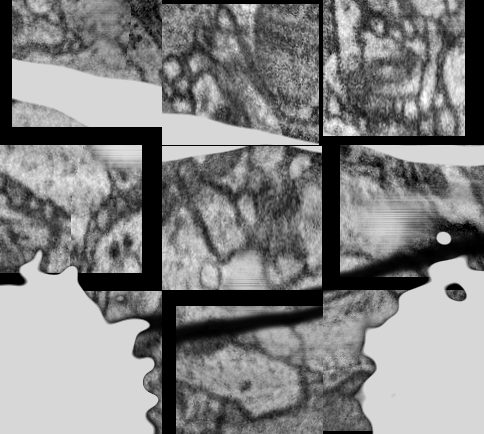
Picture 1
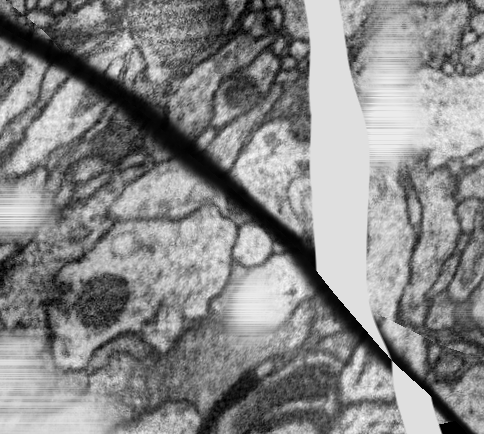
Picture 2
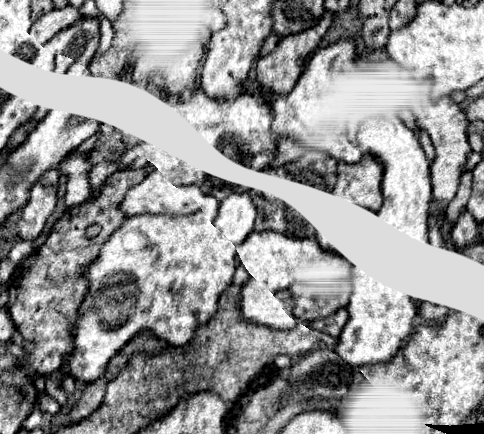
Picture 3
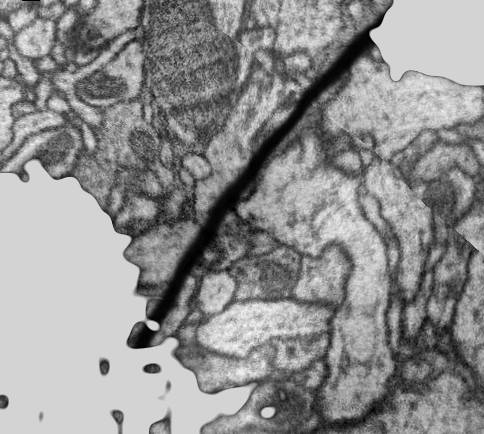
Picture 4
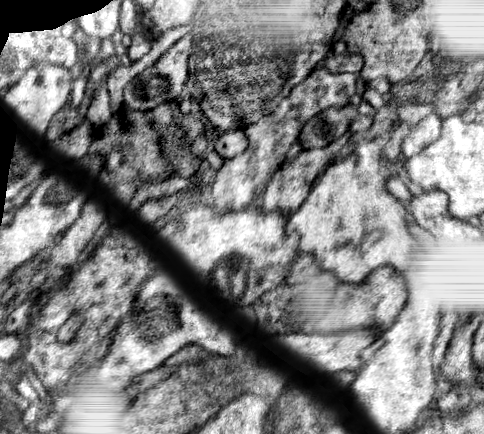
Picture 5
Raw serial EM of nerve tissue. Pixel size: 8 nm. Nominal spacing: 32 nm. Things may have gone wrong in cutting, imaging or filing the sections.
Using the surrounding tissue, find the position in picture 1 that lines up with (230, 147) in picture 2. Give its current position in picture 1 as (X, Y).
(214, 221)

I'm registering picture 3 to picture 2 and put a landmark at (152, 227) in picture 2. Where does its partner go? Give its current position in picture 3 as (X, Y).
(155, 225)

